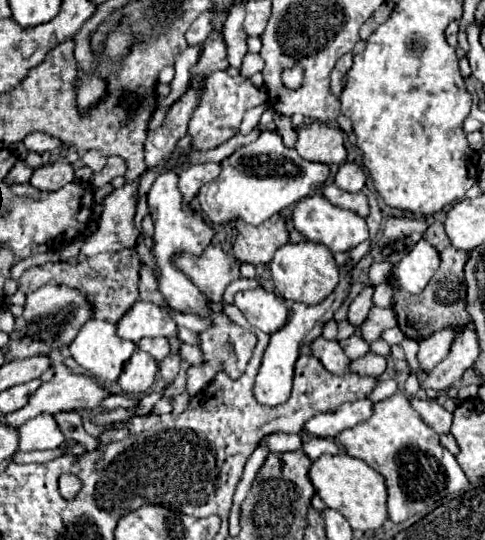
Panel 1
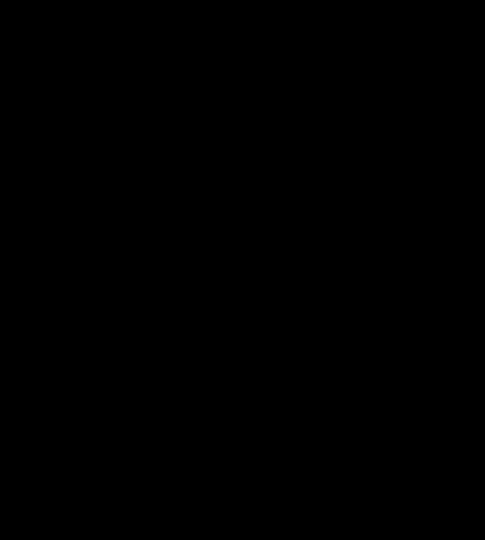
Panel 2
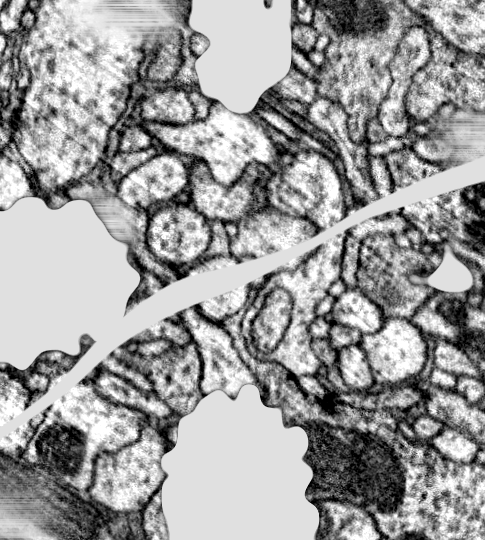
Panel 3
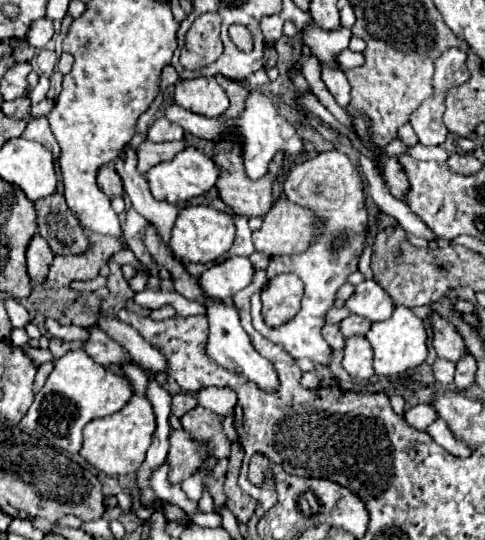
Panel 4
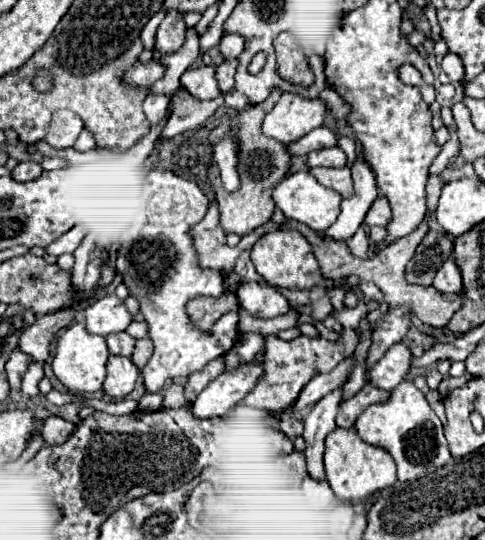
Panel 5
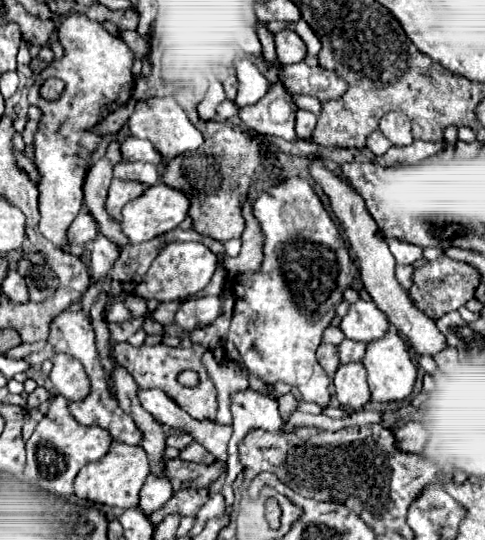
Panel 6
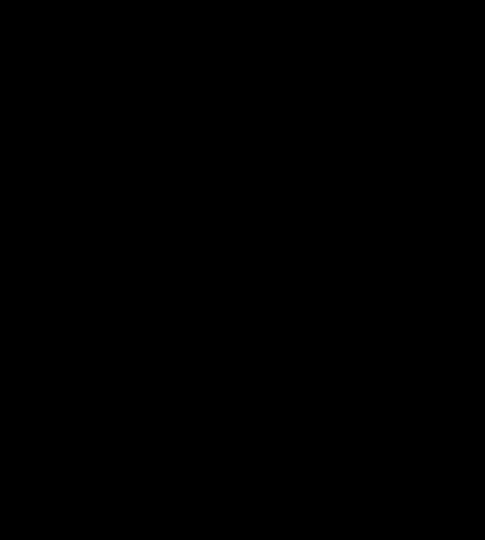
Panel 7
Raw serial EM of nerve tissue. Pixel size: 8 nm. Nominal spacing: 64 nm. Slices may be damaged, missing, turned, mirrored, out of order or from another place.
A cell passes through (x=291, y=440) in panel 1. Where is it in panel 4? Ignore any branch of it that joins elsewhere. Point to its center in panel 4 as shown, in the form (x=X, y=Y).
(x=223, y=401)

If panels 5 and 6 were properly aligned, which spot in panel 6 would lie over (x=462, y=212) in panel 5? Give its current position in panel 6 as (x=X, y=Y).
(x=2, y=229)

